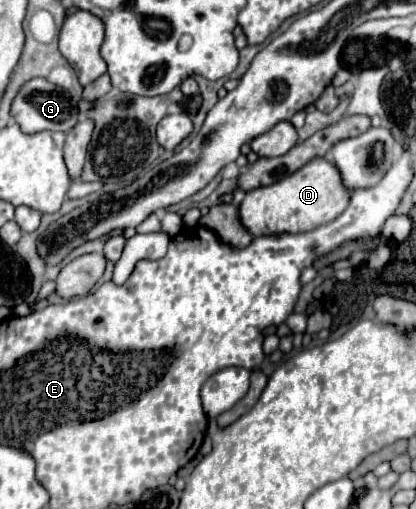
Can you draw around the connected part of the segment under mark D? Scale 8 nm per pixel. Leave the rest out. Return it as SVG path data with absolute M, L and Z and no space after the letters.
M316 158L300 168L300 172L294 172L276 184L246 192L238 206L238 218L252 236L274 236L280 232L300 234L332 222L336 216L340 216L340 212L344 212L348 200L350 192L342 186L336 166L324 158Z

